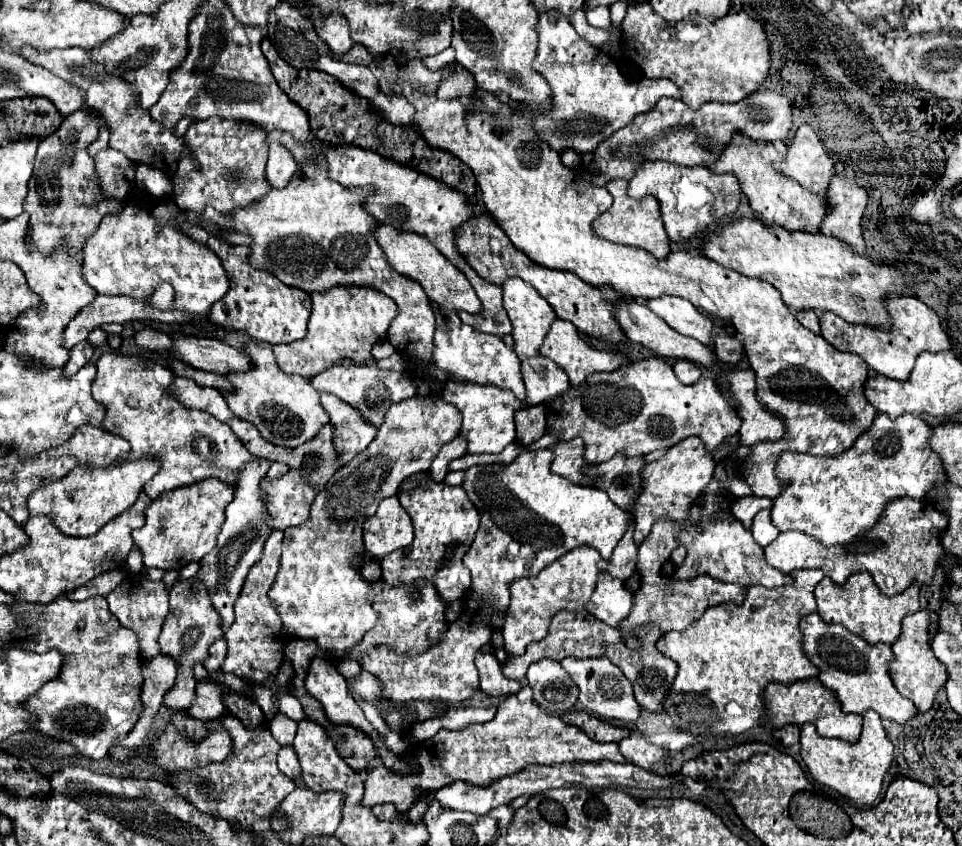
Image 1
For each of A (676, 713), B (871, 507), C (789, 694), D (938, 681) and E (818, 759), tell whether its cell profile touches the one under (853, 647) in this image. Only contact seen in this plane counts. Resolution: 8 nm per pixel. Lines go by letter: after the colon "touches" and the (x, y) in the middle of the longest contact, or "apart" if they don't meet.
A: touches (802, 644)
B: apart
C: touches (837, 698)
D: touches (894, 684)
E: touches (874, 711)

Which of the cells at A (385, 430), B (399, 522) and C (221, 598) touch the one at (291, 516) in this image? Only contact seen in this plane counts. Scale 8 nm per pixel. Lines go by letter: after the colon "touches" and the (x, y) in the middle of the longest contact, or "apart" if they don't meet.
A: touches (308, 516)
B: apart
C: touches (265, 503)

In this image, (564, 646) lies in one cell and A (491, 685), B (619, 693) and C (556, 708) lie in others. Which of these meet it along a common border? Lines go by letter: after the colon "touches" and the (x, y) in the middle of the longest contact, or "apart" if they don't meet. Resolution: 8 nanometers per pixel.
A: touches (510, 677)
B: touches (614, 665)
C: touches (537, 661)

